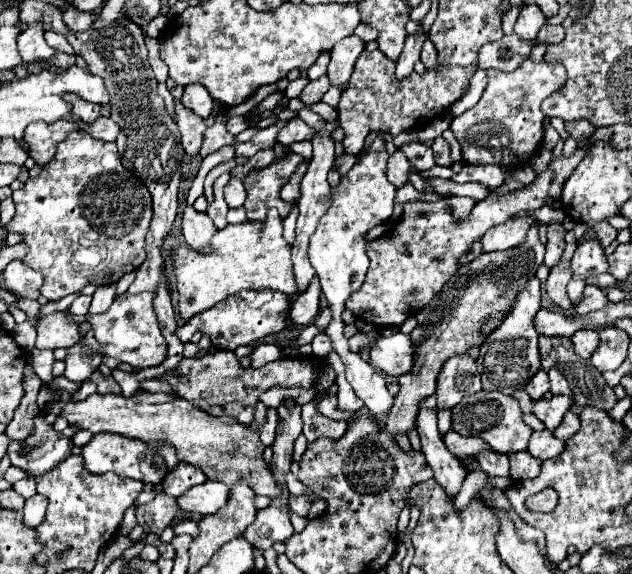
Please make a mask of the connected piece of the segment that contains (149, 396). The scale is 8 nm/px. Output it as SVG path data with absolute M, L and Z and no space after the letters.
M95 393L85 401L67 401L59 417L65 417L69 425L91 433L111 431L145 443L169 443L175 447L179 461L199 467L211 481L221 481L225 485L245 481L257 495L267 495L269 499L281 495L281 487L263 459L265 445L259 441L257 431L237 423L237 419L207 415L171 393L135 393L133 397Z

